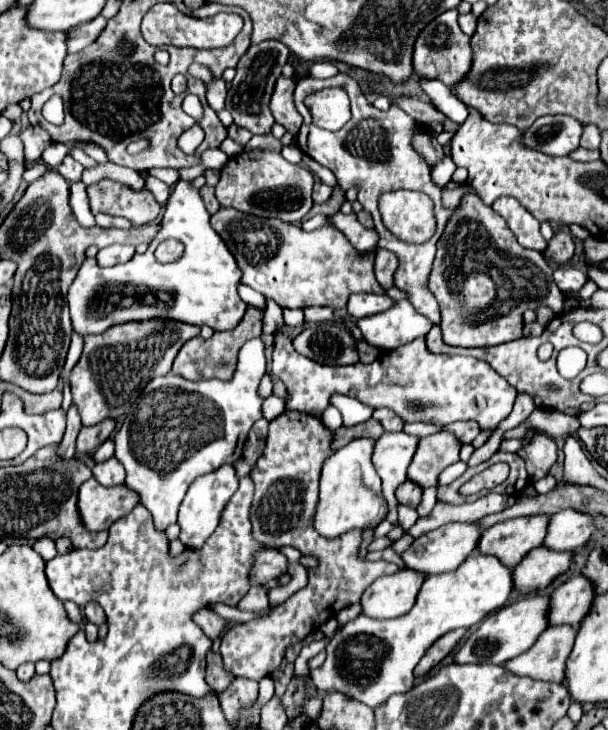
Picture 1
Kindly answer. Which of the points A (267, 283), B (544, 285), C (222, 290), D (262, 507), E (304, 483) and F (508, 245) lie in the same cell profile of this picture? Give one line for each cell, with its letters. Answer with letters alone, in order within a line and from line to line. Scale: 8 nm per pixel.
A
B F
C
D E

